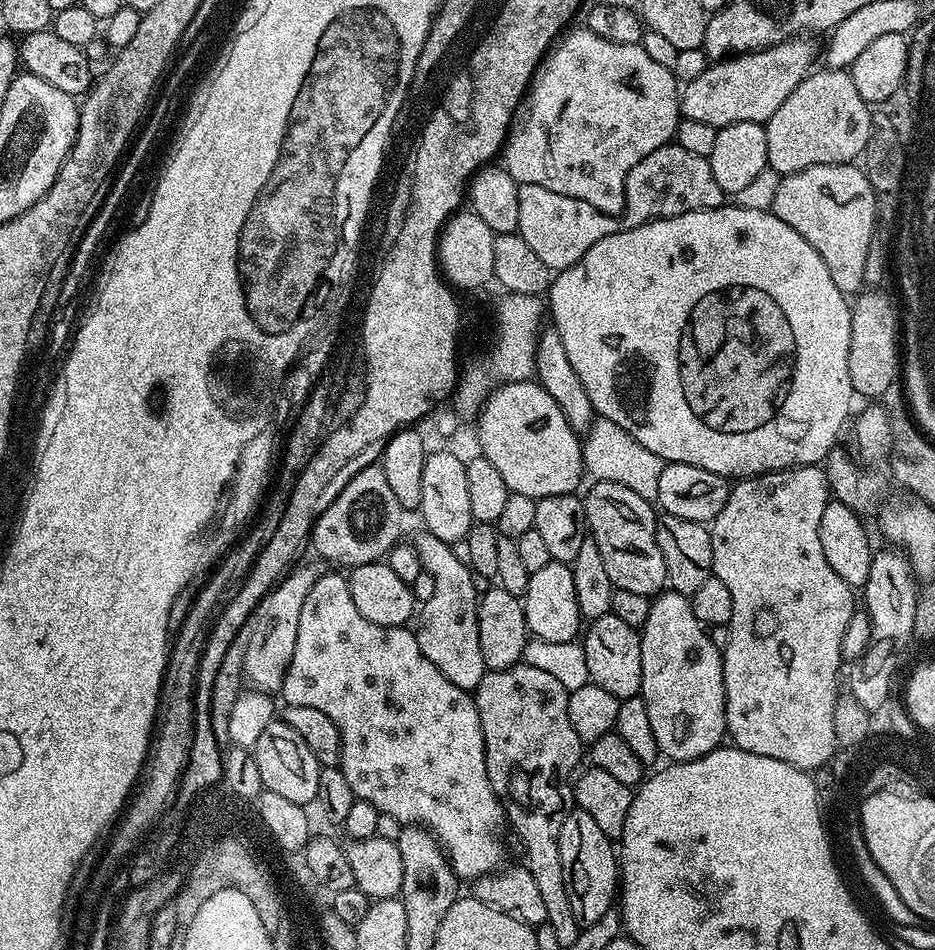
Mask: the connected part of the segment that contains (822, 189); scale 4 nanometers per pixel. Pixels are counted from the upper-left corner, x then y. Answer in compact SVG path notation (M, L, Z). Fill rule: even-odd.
M852 162L823 164L787 173L770 211L818 250L818 258L826 262L826 270L830 270L840 292L856 294L865 287L866 256L874 248L872 235L878 232L877 199L863 167Z

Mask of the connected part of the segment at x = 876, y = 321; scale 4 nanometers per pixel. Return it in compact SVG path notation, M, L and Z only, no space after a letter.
M864 290L851 305L852 337L850 338L850 382L857 397L880 398L902 372L902 324L896 321L896 308L880 290Z

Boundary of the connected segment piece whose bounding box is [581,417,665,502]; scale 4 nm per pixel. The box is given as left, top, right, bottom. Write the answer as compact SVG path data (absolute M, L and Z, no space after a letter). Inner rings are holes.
M601 417L593 421L591 430L583 437L584 469L595 481L618 482L649 502L655 501L658 483L662 476L665 461L647 450L637 439L626 433L620 426Z

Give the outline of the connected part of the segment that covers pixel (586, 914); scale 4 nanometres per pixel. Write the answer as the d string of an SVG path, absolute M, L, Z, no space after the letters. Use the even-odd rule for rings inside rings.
M569 811L560 831L562 854L562 882L566 882L566 895L570 897L570 910L582 926L598 922L613 907L618 896L618 852L614 841L602 834L590 814Z

